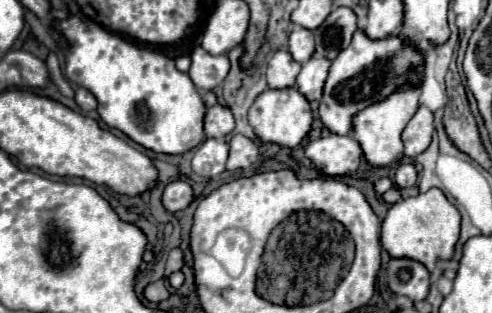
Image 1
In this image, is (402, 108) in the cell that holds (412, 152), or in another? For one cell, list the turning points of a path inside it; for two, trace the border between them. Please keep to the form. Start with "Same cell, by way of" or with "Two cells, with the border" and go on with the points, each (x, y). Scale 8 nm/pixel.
Two cells, with the border (404, 160), (404, 145), (401, 135), (405, 125), (416, 114), (417, 109), (422, 103)

